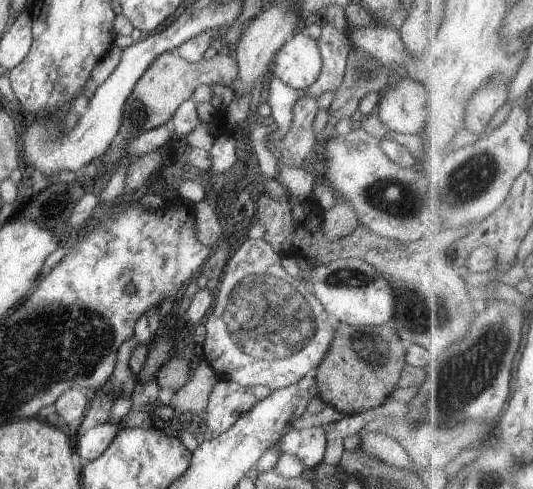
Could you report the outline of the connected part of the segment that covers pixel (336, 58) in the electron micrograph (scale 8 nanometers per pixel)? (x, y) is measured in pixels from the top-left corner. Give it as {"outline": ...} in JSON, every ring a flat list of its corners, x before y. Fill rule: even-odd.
{"outline":[[323,23,322,33,317,40,323,60,321,73,316,82,306,90,306,95,319,97,324,93,332,93,342,84,351,40,348,33,331,23]]}

